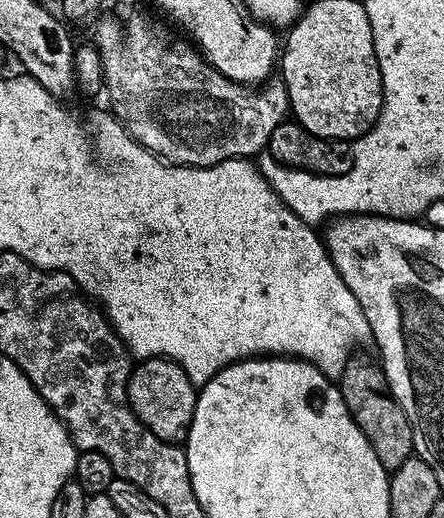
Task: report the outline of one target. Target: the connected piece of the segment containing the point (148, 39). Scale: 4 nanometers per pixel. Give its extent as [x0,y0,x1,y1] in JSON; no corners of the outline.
[98,25,289,168]

